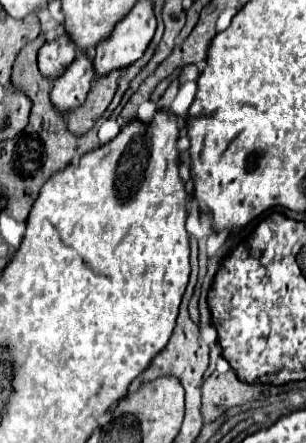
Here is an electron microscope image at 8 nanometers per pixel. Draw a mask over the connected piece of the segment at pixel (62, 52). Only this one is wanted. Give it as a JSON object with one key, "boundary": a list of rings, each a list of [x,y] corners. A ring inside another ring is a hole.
{"boundary":[[[63,31],[57,39],[47,41],[39,49],[39,69],[41,73],[45,73],[45,77],[55,79],[75,59],[75,55],[77,55],[77,45],[73,45],[69,33]]]}

